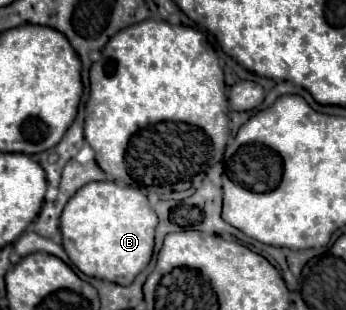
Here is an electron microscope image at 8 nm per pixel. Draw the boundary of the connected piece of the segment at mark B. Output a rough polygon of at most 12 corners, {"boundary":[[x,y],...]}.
{"boundary":[[90,182],[62,210],[86,276],[128,286],[158,216],[138,188]]}

